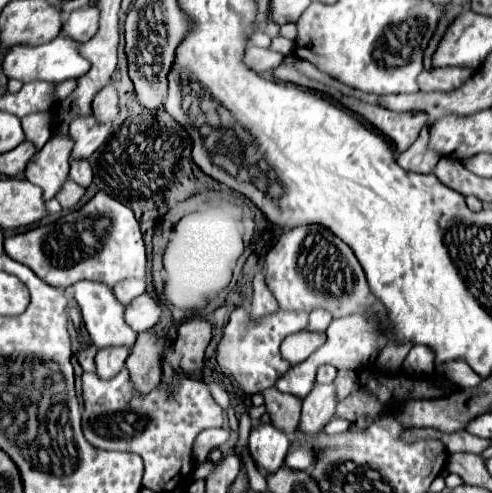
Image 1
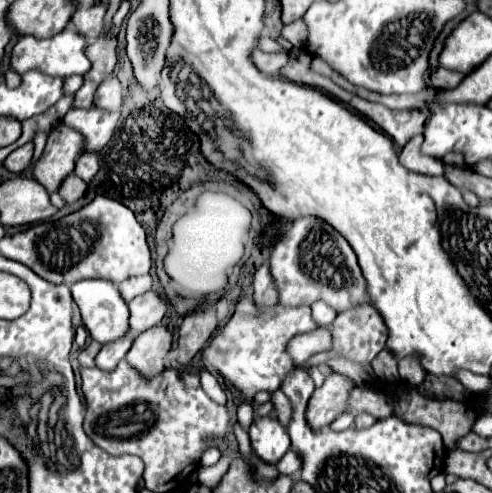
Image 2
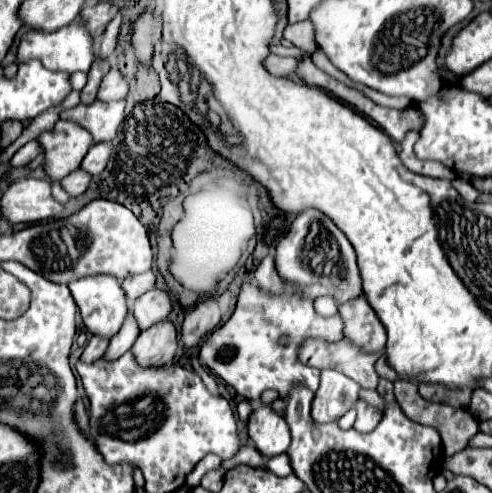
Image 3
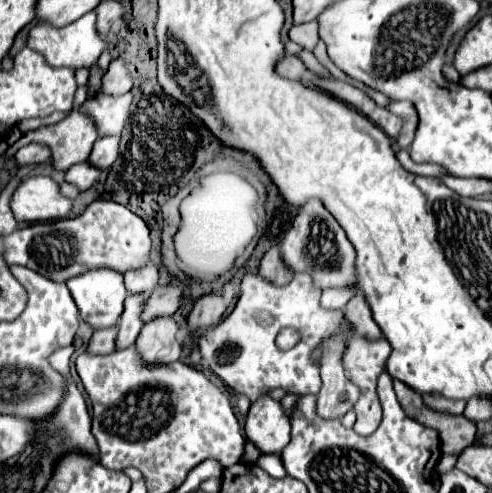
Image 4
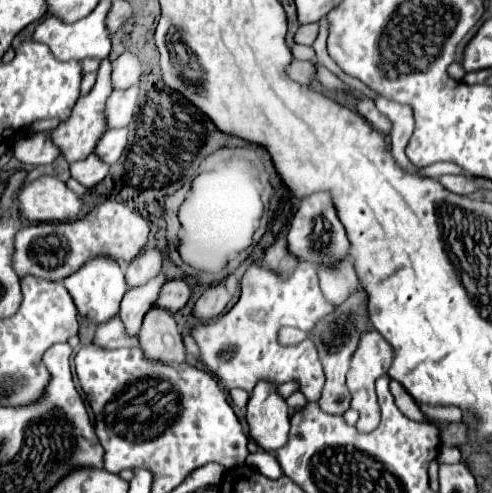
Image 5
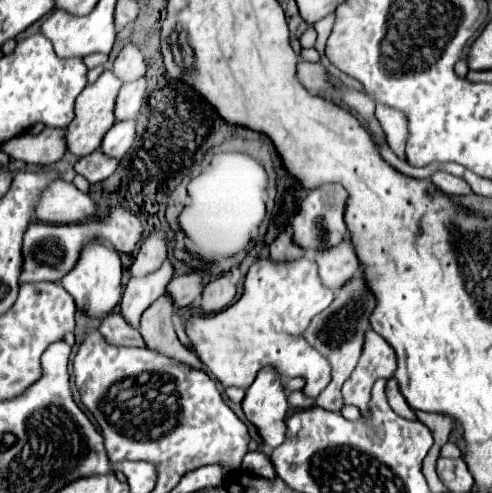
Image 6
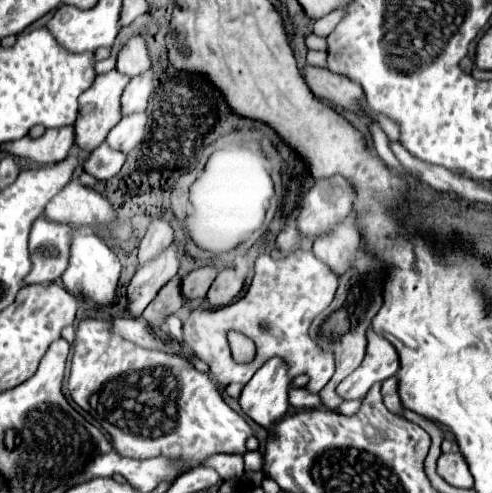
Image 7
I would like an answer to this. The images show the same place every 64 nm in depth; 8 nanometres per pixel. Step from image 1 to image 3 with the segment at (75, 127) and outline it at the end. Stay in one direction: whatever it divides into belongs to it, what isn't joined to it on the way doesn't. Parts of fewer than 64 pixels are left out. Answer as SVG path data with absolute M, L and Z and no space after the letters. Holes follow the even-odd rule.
M96 100L88 106L78 104L76 108L64 110L60 119L76 120L76 124L88 128L88 132L92 132L94 144L110 142L116 138L118 130L124 124L124 100L110 104L102 104L100 100Z

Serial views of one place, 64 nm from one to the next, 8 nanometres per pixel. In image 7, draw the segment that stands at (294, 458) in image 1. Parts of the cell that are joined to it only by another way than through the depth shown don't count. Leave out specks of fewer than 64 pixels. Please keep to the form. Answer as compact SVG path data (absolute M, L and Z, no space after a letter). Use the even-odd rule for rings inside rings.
M246 452L244 462L246 462L246 472L262 472L264 470L264 456L260 452Z

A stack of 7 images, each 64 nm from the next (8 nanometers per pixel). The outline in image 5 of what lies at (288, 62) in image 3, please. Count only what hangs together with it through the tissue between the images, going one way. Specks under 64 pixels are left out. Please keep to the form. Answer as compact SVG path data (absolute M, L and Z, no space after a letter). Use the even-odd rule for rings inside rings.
M292 60L292 64L286 68L288 76L292 80L296 80L298 84L310 84L310 74L314 74L314 64L312 62L304 62L304 60Z

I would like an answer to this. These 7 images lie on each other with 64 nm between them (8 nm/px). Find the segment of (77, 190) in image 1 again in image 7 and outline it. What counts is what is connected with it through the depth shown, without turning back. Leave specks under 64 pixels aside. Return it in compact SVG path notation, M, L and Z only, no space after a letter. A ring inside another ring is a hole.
M104 142L82 162L82 168L86 174L94 176L96 180L108 180L120 172L124 162L126 162L126 154L112 150Z

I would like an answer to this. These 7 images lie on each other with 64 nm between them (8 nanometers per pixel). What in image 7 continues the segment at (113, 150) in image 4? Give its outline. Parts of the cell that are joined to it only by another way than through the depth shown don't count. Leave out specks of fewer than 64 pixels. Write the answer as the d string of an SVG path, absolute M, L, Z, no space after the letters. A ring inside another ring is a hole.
M130 114L124 116L106 136L106 142L110 148L116 148L120 152L130 152L136 144L144 140L148 116L146 114Z

